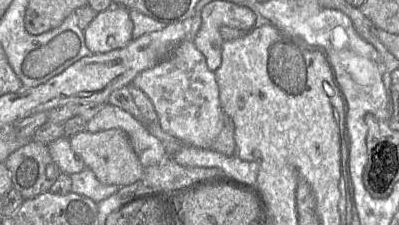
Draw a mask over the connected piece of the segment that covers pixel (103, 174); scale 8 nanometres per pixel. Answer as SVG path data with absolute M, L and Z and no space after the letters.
M109 129L98 132L87 130L68 138L70 146L79 154L84 164L105 185L126 186L142 178L144 167L134 152L127 134L120 129Z

